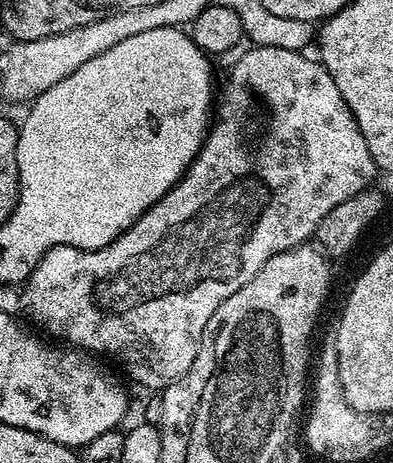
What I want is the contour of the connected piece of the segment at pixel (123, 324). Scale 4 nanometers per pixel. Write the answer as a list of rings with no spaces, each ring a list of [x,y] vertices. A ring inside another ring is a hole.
[[[256,46],[248,47],[248,49],[248,52],[232,66],[231,73],[227,76],[228,84],[224,88],[222,85],[221,99],[217,104],[217,115],[208,131],[207,141],[203,144],[203,149],[197,154],[195,161],[187,167],[186,174],[128,232],[122,232],[109,246],[95,248],[91,252],[84,252],[82,248],[51,248],[40,258],[38,266],[31,271],[31,275],[27,277],[19,293],[22,314],[27,315],[35,324],[43,324],[44,330],[49,335],[59,339],[56,341],[66,342],[88,354],[98,354],[100,357],[116,356],[127,367],[128,374],[143,388],[162,390],[171,385],[174,380],[180,380],[189,370],[189,366],[193,366],[193,358],[197,358],[201,338],[205,334],[205,326],[209,326],[209,318],[213,318],[213,310],[217,310],[217,306],[221,306],[221,302],[225,302],[225,298],[229,298],[229,294],[237,294],[237,290],[241,290],[241,286],[245,286],[245,282],[253,279],[257,270],[261,270],[261,266],[265,266],[265,262],[269,262],[269,258],[290,248],[295,248],[299,244],[308,243],[316,235],[318,224],[335,206],[345,203],[358,192],[367,190],[372,183],[370,180],[377,175],[375,163],[369,154],[369,146],[349,110],[349,106],[341,98],[341,90],[337,90],[337,82],[333,82],[329,70],[322,62],[315,58],[310,60],[302,51]],[[247,84],[253,84],[261,92],[267,92],[269,102],[273,104],[273,110],[275,110],[275,124],[277,124],[273,136],[265,142],[265,146],[259,154],[257,176],[247,176],[247,164],[251,164],[251,162],[245,162],[241,144],[239,144],[239,126],[241,126],[241,118],[245,114],[243,96],[247,94]]]

